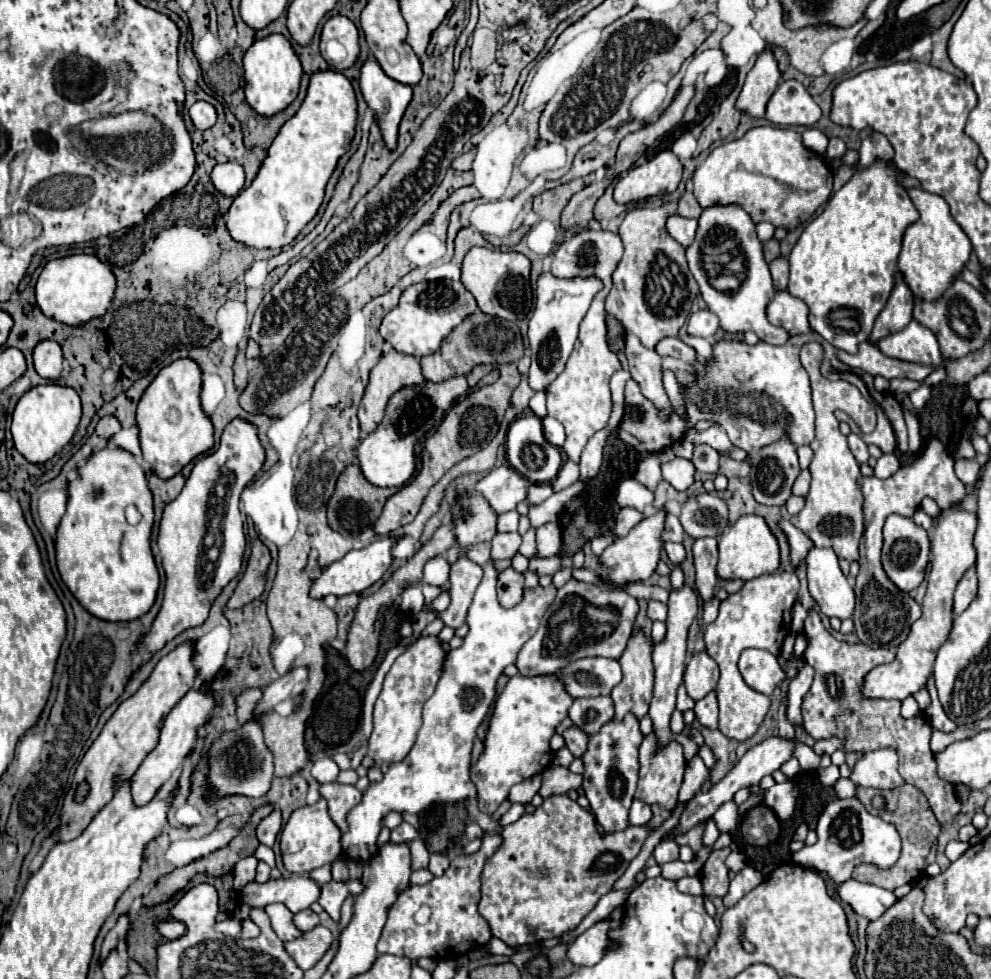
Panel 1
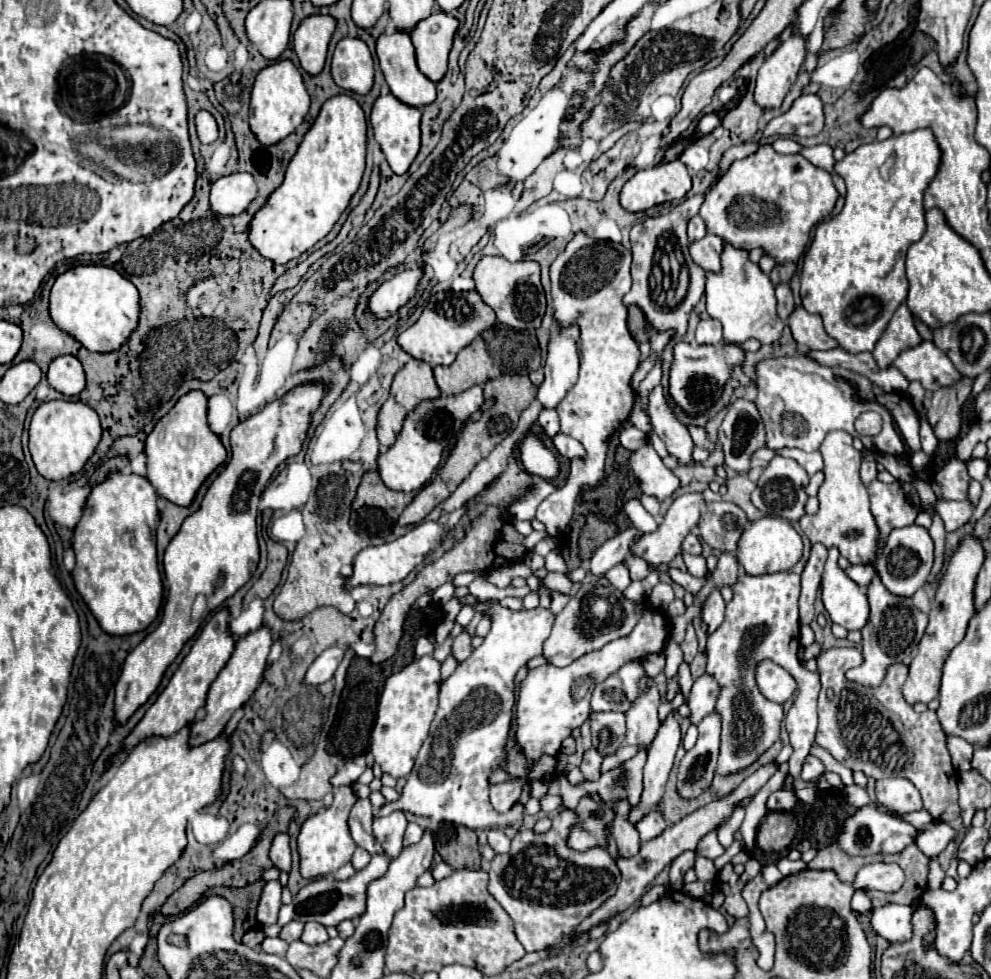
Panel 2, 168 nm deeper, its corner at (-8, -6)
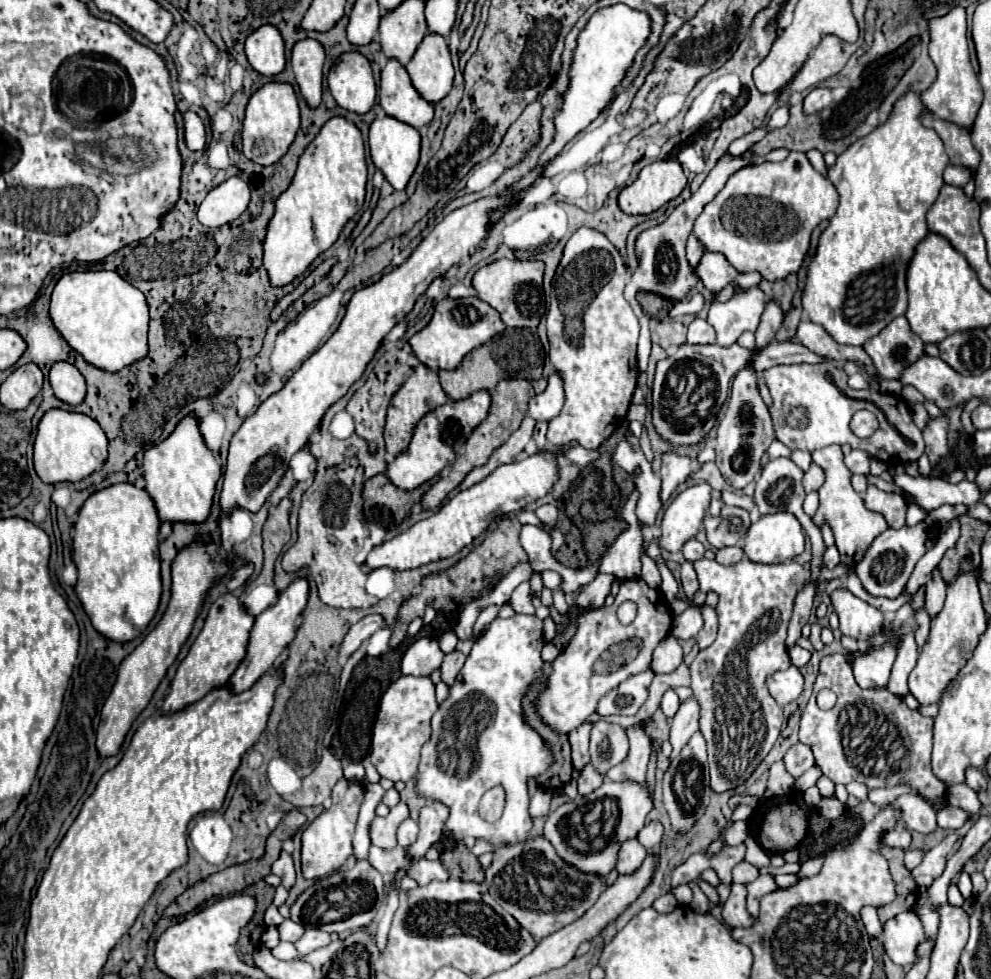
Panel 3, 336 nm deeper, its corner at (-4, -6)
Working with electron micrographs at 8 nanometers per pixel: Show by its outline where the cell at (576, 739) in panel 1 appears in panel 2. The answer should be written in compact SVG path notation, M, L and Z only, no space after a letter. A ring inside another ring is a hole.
M593 748L585 750L581 766L579 766L581 772L583 772L583 776L585 776L585 780L597 780L599 778L601 762L603 762L603 756L597 754L597 750L593 750Z

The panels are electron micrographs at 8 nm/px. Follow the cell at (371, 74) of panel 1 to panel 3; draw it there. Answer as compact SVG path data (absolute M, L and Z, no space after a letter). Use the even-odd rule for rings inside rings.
M381 116L371 124L371 130L369 130L371 160L395 190L405 190L409 178L413 176L415 166L419 162L419 142L421 142L419 132L413 130L413 126L405 126L403 122L397 122L395 118Z

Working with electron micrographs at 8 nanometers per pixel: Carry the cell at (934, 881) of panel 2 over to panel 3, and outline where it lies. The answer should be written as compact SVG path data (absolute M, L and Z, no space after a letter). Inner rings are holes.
M969 820L963 828L955 830L955 834L949 834L943 838L943 842L939 842L935 848L931 848L925 856L923 856L923 862L911 872L913 874L913 880L917 882L917 886L931 886L935 878L939 878L945 870L945 862L947 862L947 854L951 852L953 844L957 842L959 836L963 836L969 828L971 828L973 820Z

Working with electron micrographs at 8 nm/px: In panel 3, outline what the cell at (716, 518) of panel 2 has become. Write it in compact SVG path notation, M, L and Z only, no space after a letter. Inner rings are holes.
M723 506L721 514L715 516L705 516L705 528L707 528L707 540L715 548L725 548L725 546L735 546L741 542L751 526L749 512L737 506Z

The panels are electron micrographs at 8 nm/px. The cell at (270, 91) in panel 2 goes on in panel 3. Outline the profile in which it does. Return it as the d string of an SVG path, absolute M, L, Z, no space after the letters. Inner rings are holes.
M269 82L249 98L243 120L243 154L255 164L271 166L285 156L297 130L299 130L299 104L293 88L289 84Z

